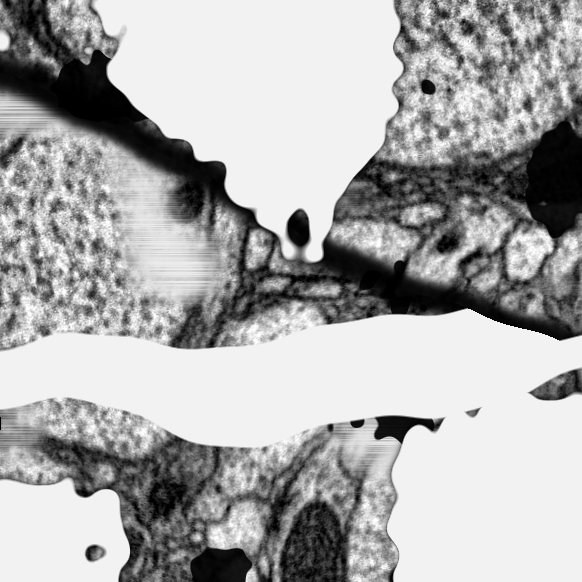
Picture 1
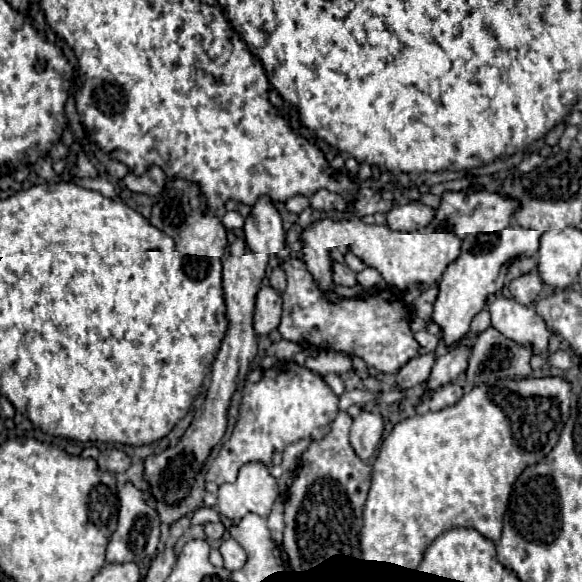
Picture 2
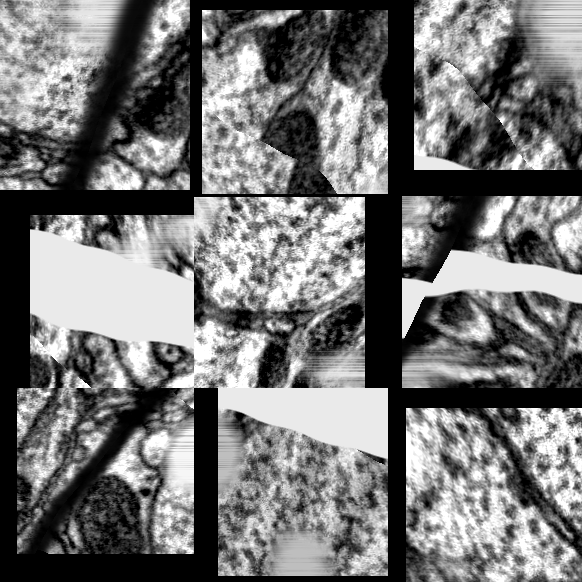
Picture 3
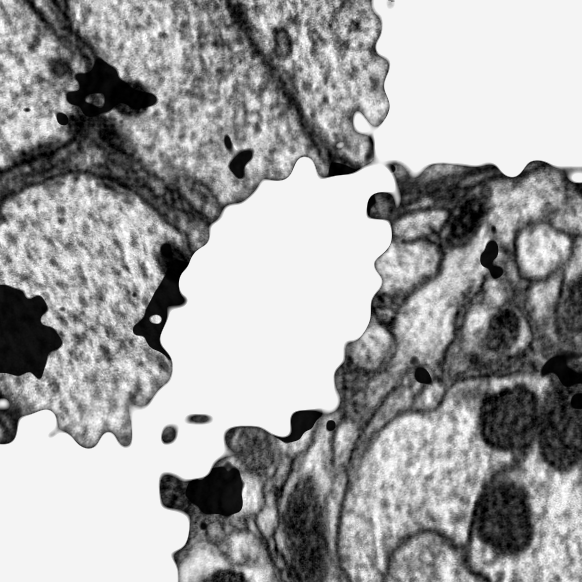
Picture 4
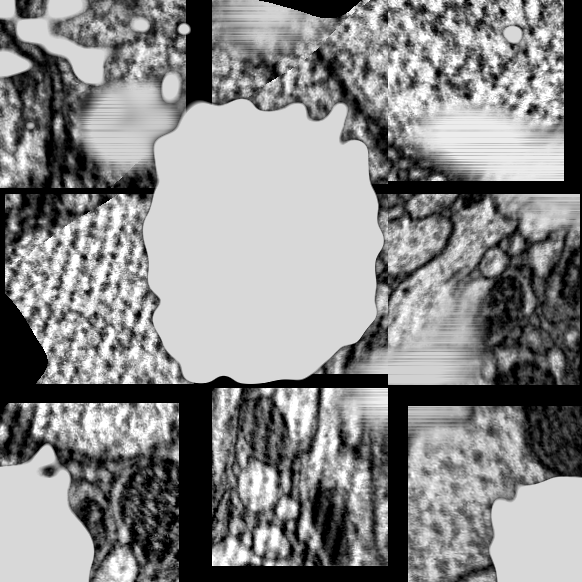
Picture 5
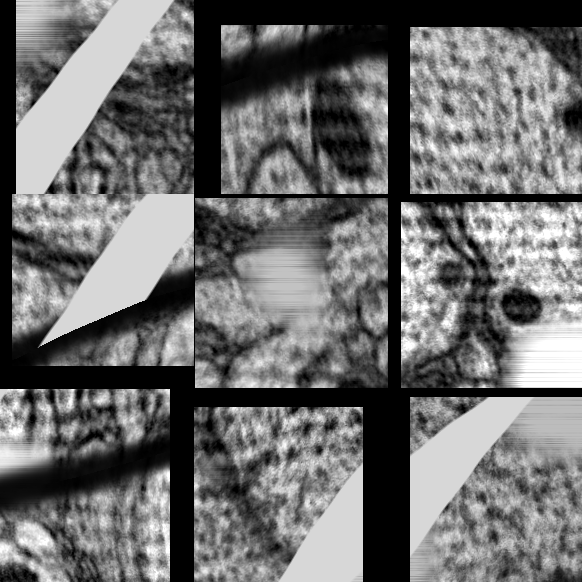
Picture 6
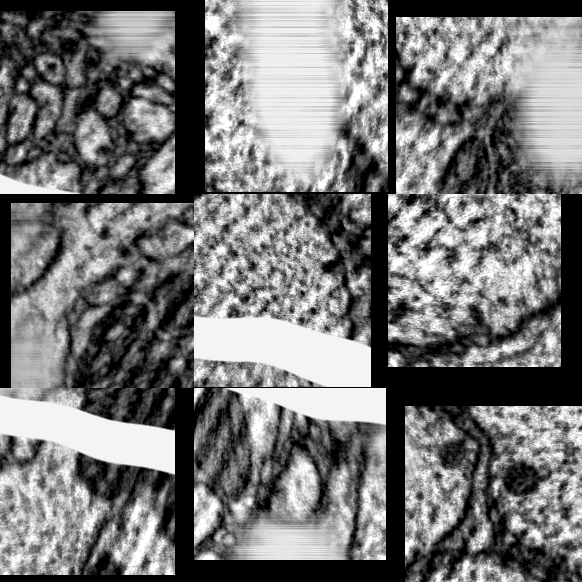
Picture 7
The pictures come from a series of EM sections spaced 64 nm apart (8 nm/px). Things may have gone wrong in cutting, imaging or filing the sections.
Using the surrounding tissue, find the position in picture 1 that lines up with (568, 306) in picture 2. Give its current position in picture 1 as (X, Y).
(527, 300)

